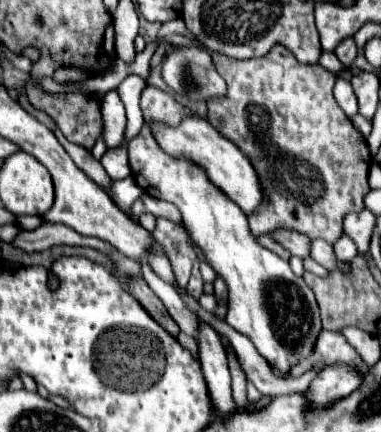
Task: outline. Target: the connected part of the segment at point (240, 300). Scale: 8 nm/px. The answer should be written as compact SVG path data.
M144 125L128 143L128 155L138 187L152 197L174 203L180 209L184 225L202 249L208 265L224 279L230 297L226 323L246 335L270 367L276 367L280 375L288 375L290 367L312 353L316 335L322 331L318 303L310 287L302 277L292 273L284 259L256 243L250 235L244 211L240 211L236 203L228 201L226 195L208 181L200 167L186 159L168 157L156 145L148 125Z

